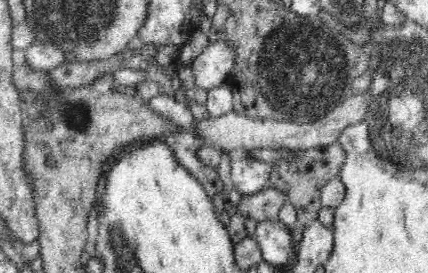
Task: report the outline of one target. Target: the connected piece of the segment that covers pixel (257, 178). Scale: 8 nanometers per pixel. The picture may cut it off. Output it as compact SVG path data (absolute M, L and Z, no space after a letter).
M251 157L240 162L232 162L231 167L230 177L242 196L254 195L266 189L273 173L273 164Z

